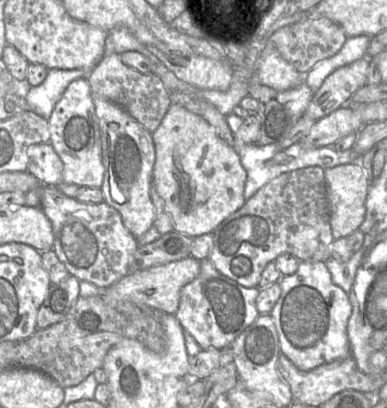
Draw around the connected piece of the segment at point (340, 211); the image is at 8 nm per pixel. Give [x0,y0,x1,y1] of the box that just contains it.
[325,162,369,239]

